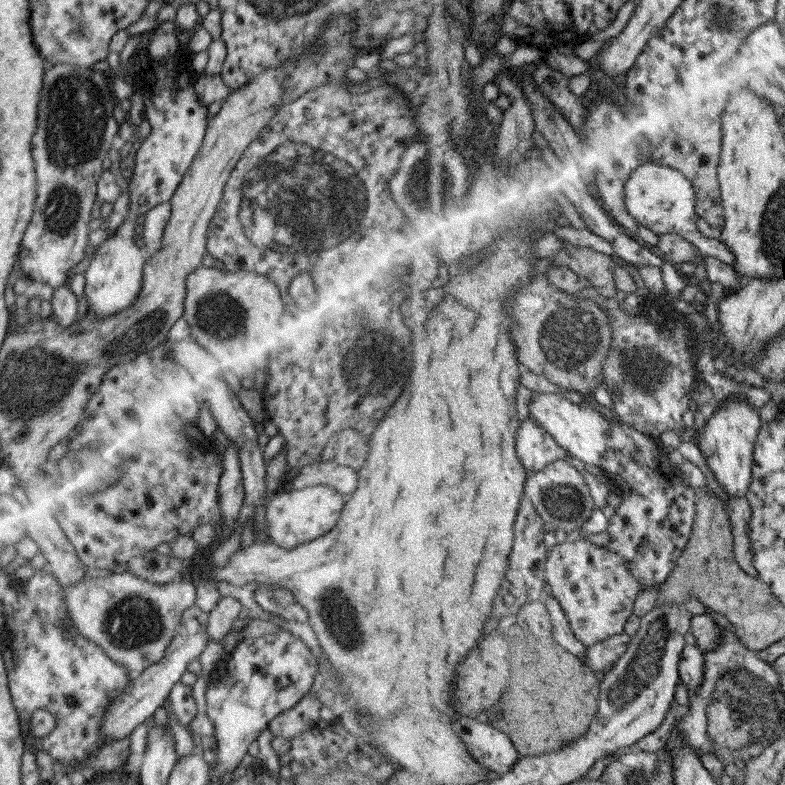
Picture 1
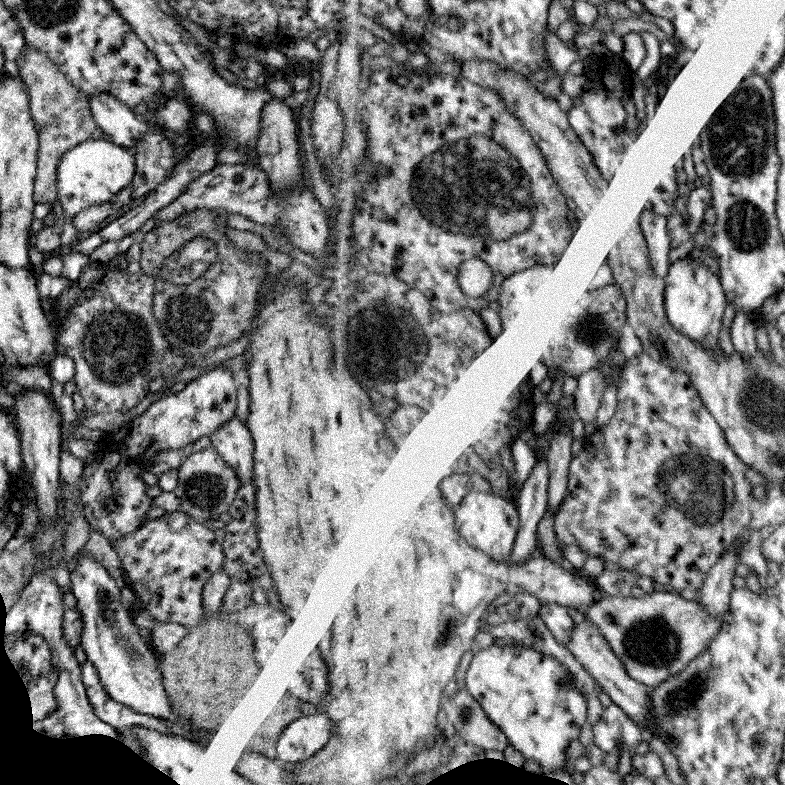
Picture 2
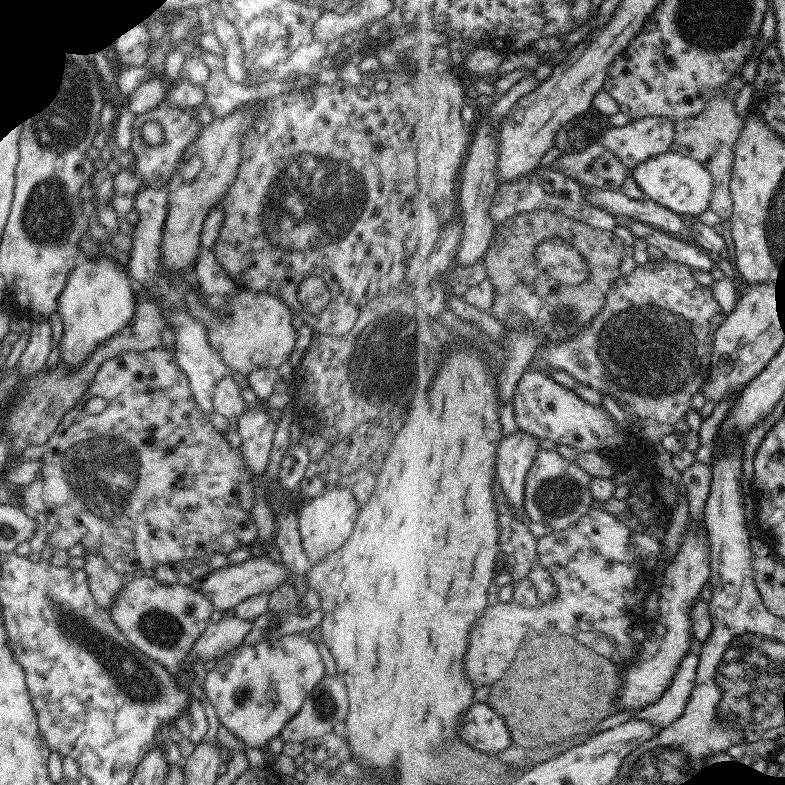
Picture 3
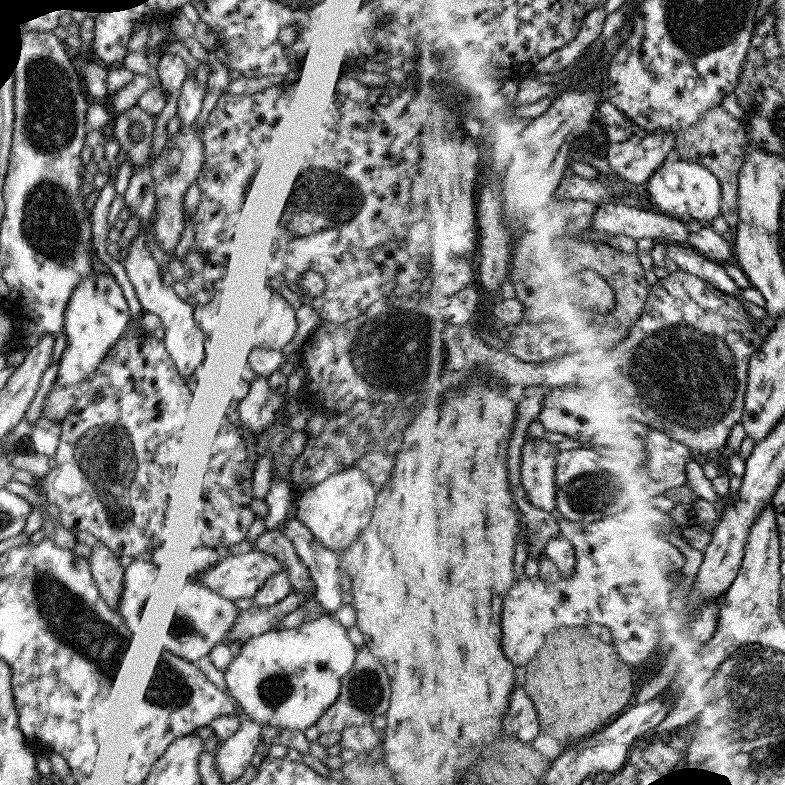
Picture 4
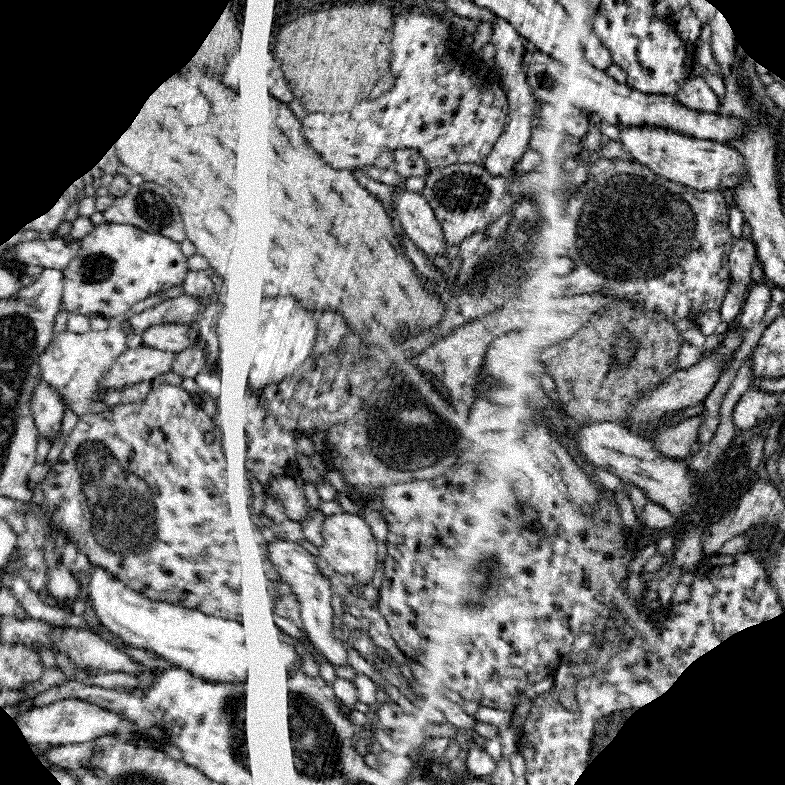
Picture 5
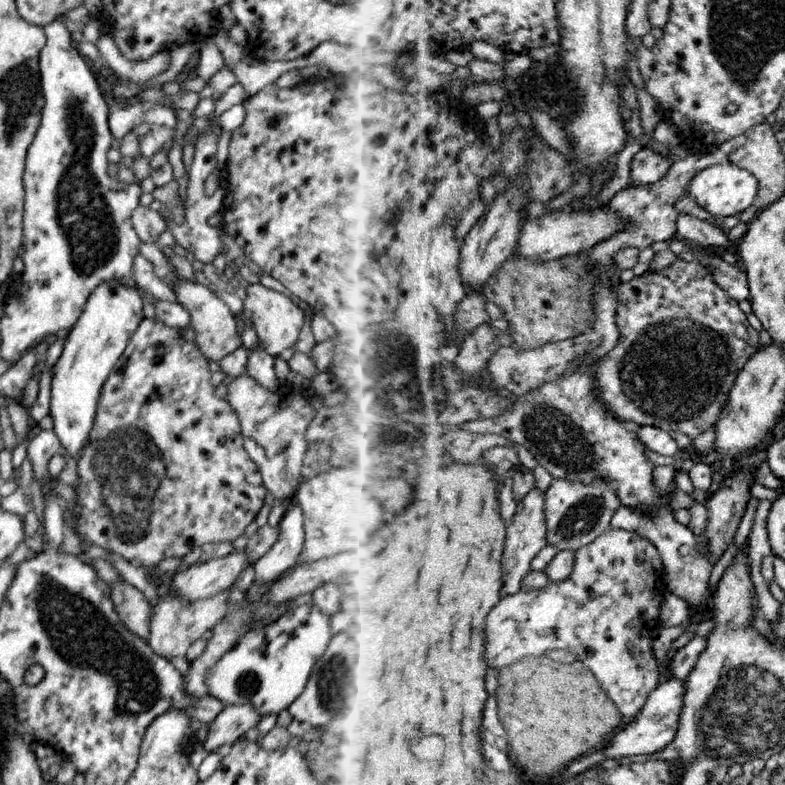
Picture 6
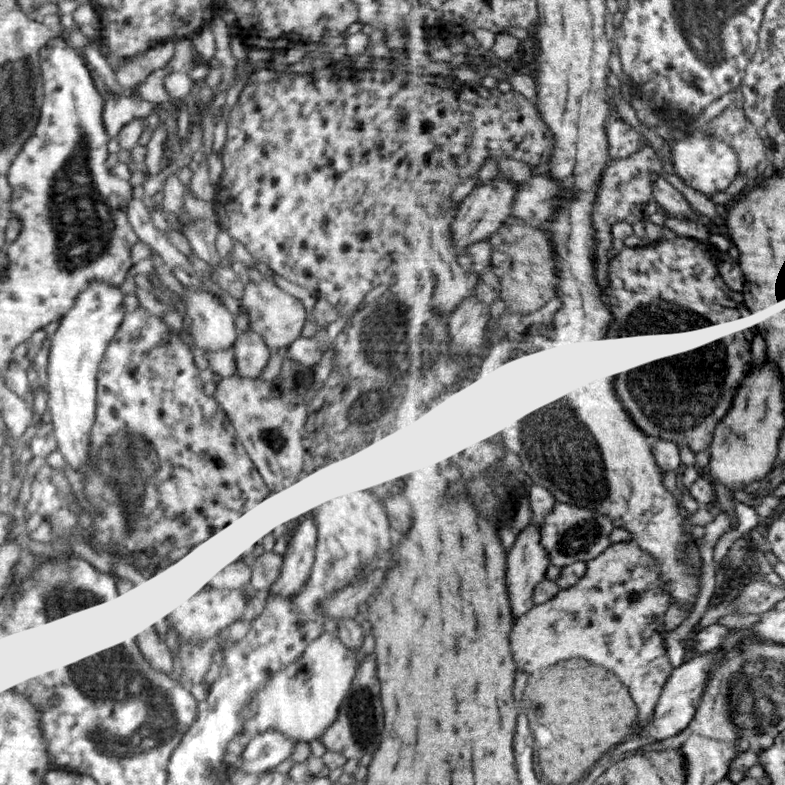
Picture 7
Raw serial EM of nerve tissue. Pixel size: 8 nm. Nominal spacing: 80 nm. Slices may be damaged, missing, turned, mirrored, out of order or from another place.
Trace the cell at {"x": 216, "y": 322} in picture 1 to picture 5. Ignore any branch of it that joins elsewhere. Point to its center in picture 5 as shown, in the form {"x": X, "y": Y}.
{"x": 349, "y": 548}

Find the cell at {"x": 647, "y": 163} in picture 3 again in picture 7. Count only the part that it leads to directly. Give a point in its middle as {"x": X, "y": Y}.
{"x": 704, "y": 163}

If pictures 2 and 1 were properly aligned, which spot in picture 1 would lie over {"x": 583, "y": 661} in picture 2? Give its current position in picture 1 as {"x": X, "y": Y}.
{"x": 209, "y": 644}

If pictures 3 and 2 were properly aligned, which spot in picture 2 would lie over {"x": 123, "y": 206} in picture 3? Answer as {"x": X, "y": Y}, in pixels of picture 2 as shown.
{"x": 668, "y": 221}

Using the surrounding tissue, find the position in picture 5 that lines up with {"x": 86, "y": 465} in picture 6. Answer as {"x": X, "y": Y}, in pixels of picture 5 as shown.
{"x": 94, "y": 535}

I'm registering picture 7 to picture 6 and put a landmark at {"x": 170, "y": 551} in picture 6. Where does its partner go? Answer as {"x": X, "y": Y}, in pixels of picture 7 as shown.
{"x": 165, "y": 546}

